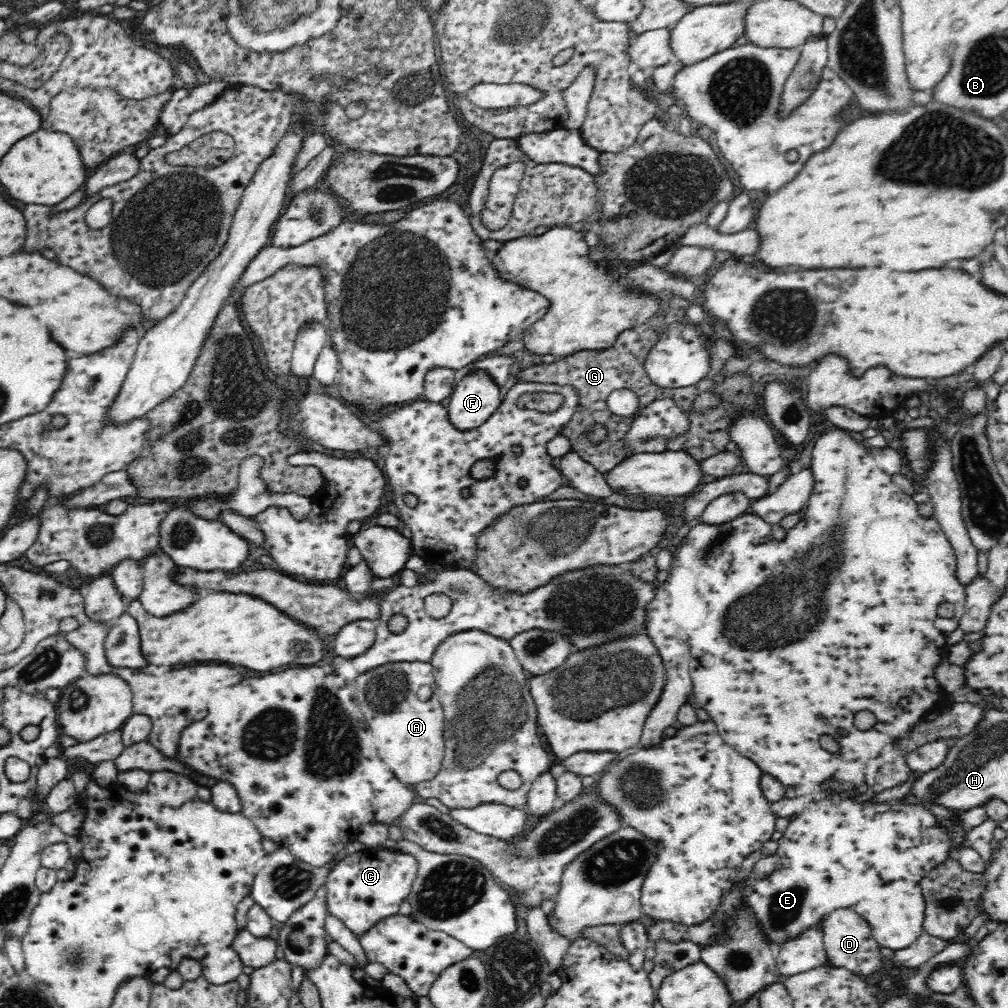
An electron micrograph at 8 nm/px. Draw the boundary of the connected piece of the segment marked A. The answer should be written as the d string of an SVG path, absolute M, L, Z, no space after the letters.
M396 661L372 667L355 678L356 698L366 715L368 725L388 748L392 748L392 758L386 758L386 764L396 777L407 785L414 786L419 782L431 781L443 767L447 742L444 738L445 716L435 690L436 677L431 661Z

